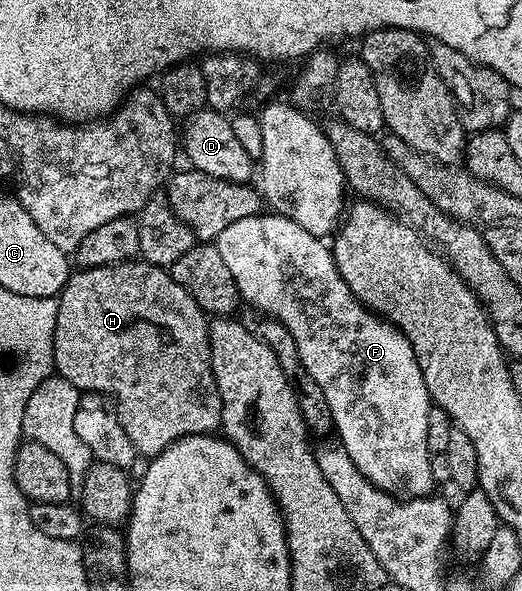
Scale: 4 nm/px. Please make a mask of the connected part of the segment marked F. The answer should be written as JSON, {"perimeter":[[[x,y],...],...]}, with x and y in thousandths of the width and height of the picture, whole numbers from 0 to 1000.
{"perimeter":[[[498,362],[462,369],[462,376],[446,376],[446,382],[423,389],[418,406],[410,408],[412,420],[423,423],[423,437],[429,440],[431,450],[439,450],[439,464],[446,464],[446,477],[454,477],[460,503],[471,513],[475,508],[481,513],[475,516],[483,523],[502,528],[508,535],[519,535],[525,541],[536,541],[546,552],[546,558],[554,558],[554,565],[561,565],[561,572],[569,579],[569,599],[577,599],[577,613],[584,613],[584,626],[592,626],[600,646],[607,646],[607,653],[615,653],[615,662],[623,667],[623,680],[630,680],[630,694],[638,701],[640,729],[646,738],[649,731],[648,750],[669,768],[669,775],[676,775],[676,788],[684,788],[684,795],[692,795],[692,802],[699,802],[699,809],[707,809],[707,816],[715,816],[724,826],[734,826],[745,834],[757,836],[766,831],[762,826],[780,824],[778,838],[782,841],[816,839],[835,824],[826,794],[826,763],[818,760],[818,702],[830,685],[822,660],[814,653],[814,640],[807,640],[807,619],[799,619],[791,585],[784,585],[776,565],[766,562],[747,541],[693,514],[669,491],[661,470],[653,470],[642,448],[640,425],[628,415],[625,420],[619,413],[625,411],[613,401],[592,396],[577,382],[569,382],[565,372],[533,362]]]}

